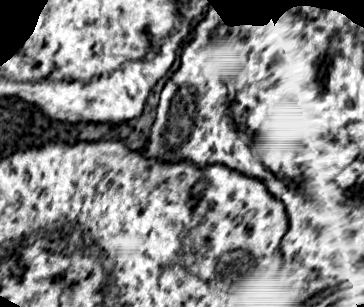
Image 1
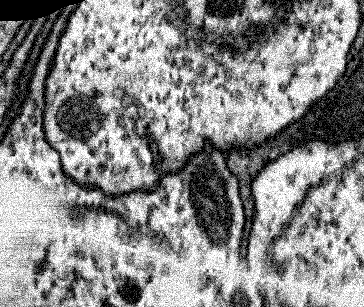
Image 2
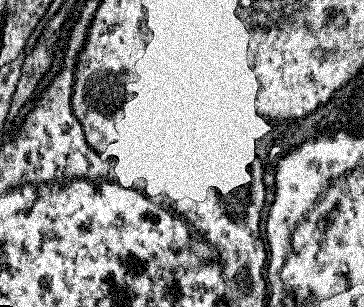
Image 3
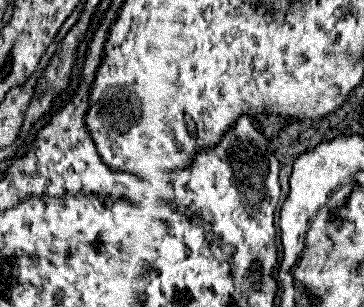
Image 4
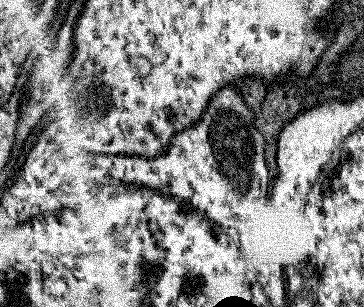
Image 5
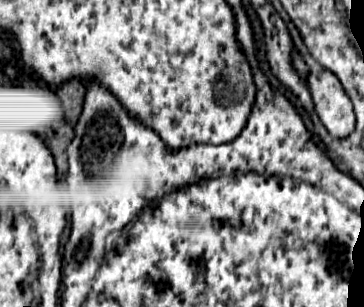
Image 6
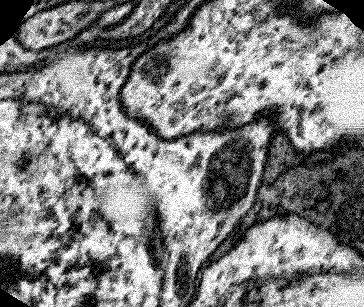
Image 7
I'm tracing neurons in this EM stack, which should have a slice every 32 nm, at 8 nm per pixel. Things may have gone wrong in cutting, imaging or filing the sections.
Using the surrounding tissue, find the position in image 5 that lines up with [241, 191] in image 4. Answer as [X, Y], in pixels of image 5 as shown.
[227, 179]

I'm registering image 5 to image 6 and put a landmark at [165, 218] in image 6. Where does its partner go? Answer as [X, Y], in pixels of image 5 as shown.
[175, 221]

